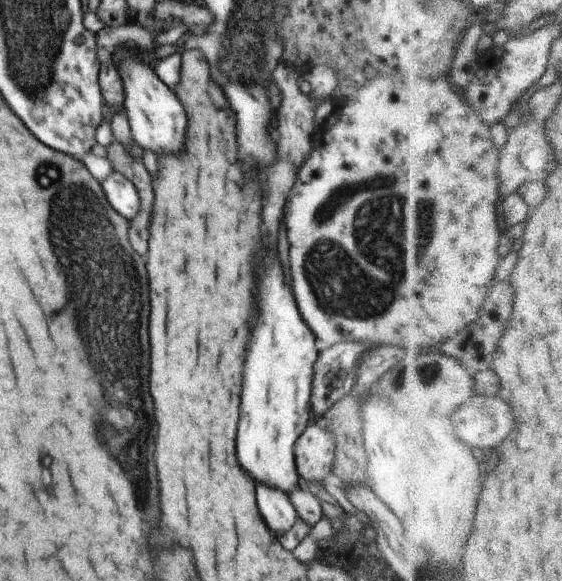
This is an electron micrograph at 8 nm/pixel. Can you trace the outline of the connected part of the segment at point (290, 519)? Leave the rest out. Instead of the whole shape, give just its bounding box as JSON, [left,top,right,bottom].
[257,486,297,536]

